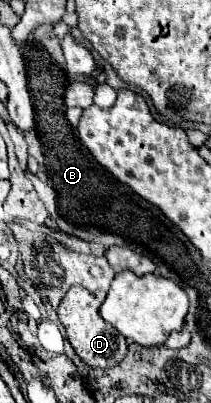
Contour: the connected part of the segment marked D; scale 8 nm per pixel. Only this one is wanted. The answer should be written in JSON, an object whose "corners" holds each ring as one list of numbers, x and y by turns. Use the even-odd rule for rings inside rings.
{"corners":[[70,287,58,305,58,319,64,325,68,341,74,347,76,355,82,361,86,361,90,367,108,369,124,359,128,347,126,347,126,339,110,323,102,321,98,309,100,309,100,301,90,291,86,291,84,287]]}

